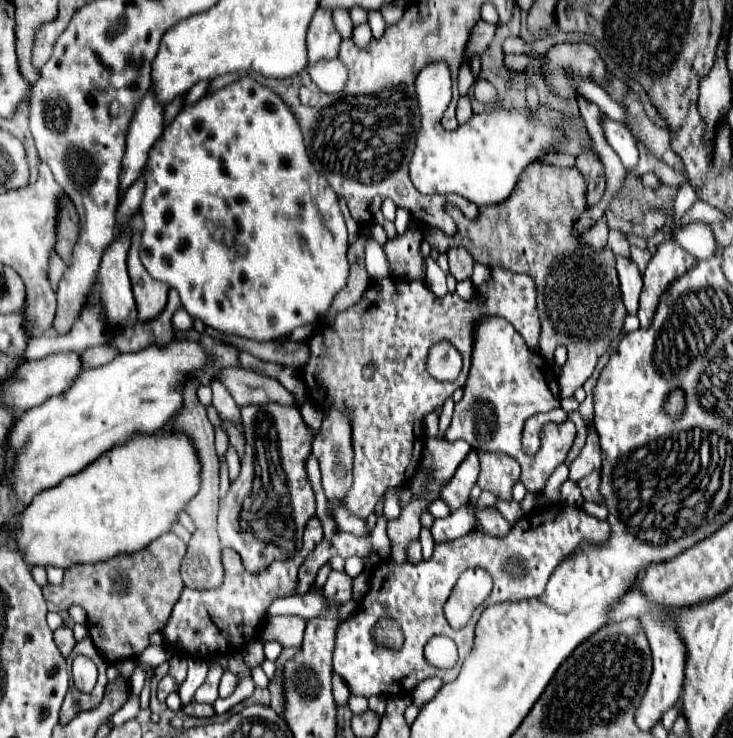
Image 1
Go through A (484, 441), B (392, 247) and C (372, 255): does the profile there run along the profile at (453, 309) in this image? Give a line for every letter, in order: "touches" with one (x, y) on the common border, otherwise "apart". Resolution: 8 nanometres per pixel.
A: touches (474, 340)
B: touches (409, 280)
C: touches (383, 278)

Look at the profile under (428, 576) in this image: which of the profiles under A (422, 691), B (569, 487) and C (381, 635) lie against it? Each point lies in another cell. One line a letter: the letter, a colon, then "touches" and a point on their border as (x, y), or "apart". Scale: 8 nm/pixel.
A: touches (428, 678)
B: touches (570, 506)
C: touches (398, 627)

